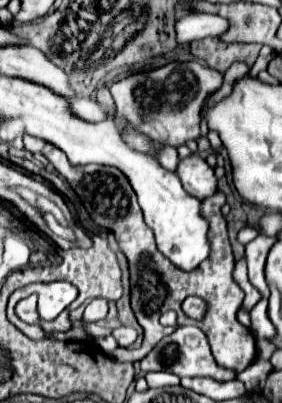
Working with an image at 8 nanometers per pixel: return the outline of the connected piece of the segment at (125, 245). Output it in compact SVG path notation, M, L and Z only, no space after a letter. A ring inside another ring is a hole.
M28 135L24 137L24 147L30 153L40 151L54 165L54 169L62 177L66 177L66 181L80 197L82 205L86 207L86 211L94 219L94 223L100 227L106 227L110 233L114 233L120 251L128 259L128 269L130 269L130 279L132 279L130 305L132 305L132 311L134 311L140 327L144 329L144 338L140 349L120 347L115 349L111 354L115 361L130 361L130 363L140 361L146 353L150 353L150 349L162 337L170 335L174 331L174 327L162 327L158 321L160 313L164 313L168 309L174 309L178 313L178 325L196 325L206 333L210 347L212 347L212 355L216 357L216 361L222 367L228 367L228 369L234 369L240 373L256 361L256 339L254 339L252 331L248 327L244 327L236 317L236 313L242 305L242 299L244 299L244 291L232 279L234 257L232 257L232 247L230 247L228 233L226 233L226 219L220 213L220 207L226 203L226 195L222 191L216 191L212 197L202 201L200 213L210 223L210 229L208 229L210 255L204 263L200 263L200 267L196 267L194 271L188 273L188 271L180 271L178 267L172 267L172 261L158 251L154 233L144 223L142 209L136 201L136 193L130 187L130 183L122 171L118 171L114 167L102 167L102 165L72 165L68 161L68 157L58 147L50 145L46 141L40 141L40 139L32 139ZM188 295L198 295L208 305L206 315L200 321L194 321L182 313L180 305Z

